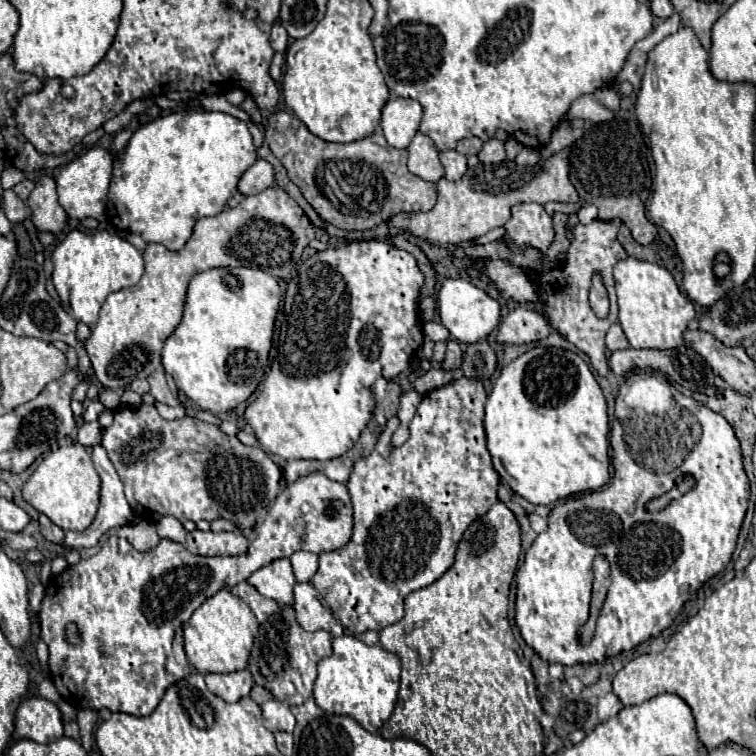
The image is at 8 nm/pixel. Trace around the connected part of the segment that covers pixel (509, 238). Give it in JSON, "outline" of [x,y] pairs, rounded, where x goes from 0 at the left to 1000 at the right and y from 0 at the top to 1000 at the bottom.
{"outline":[[[712,269],[680,271],[667,303],[664,319],[683,335],[693,335],[701,327],[722,332],[733,319],[730,287]]]}

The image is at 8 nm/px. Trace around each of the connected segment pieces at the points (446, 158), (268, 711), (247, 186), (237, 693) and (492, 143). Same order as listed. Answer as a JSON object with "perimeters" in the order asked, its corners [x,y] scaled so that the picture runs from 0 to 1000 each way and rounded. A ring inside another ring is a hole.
{"perimeters":[[[[585,200],[582,202],[582,216],[587,221],[587,234],[593,239],[606,239],[616,229],[616,208],[603,202],[603,200]]],[[[357,925],[347,933],[347,951],[349,951],[349,962],[360,970],[368,970],[368,967],[386,970],[392,959],[392,951],[384,935],[368,925]]],[[[341,210],[315,239],[315,253],[320,258],[341,258],[344,253],[349,253],[352,247],[357,247],[362,242],[362,226],[360,218],[349,210]]],[[[328,885],[296,890],[296,893],[275,890],[275,893],[270,893],[270,898],[272,898],[275,911],[283,919],[294,922],[299,930],[312,930],[312,927],[328,922],[333,909],[336,909],[336,896]]],[[[648,184],[640,189],[638,200],[632,202],[635,216],[664,216],[669,210],[669,200],[667,200],[667,189],[659,184]]]]}

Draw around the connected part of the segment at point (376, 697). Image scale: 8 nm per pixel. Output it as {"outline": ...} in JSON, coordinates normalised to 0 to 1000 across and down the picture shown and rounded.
{"outline":[[[452,840],[439,845],[442,864],[421,874],[421,896],[415,901],[415,925],[431,943],[460,946],[484,967],[500,970],[519,946],[529,906],[529,872],[503,853],[484,853],[471,843]]]}

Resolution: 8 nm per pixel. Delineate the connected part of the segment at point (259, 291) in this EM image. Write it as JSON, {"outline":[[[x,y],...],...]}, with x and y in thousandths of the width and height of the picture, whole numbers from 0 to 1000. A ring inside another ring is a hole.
{"outline":[[[344,356],[259,361],[246,385],[243,419],[214,459],[217,491],[262,541],[283,549],[312,541],[349,501],[368,403],[368,372]]]}

